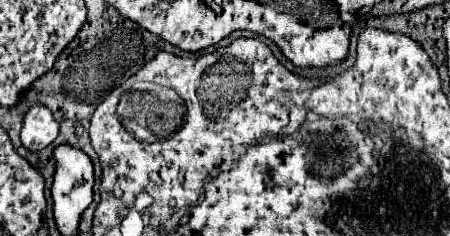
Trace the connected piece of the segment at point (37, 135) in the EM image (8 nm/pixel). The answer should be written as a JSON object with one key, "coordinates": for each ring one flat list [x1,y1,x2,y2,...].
{"coordinates":[[43,103,31,105,23,117,23,129,21,129,23,145,31,151,41,151,55,141,57,133,59,125,53,119,53,113,47,111]]}

